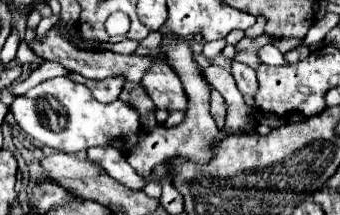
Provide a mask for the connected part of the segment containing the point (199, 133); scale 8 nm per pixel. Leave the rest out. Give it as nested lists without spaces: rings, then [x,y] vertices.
[[[163,35],[163,41],[161,41],[161,47],[173,67],[173,71],[181,77],[183,81],[183,87],[185,87],[185,93],[189,97],[189,109],[185,113],[185,121],[177,127],[155,127],[151,131],[143,131],[143,137],[141,137],[141,147],[135,151],[135,153],[129,153],[127,161],[131,161],[131,167],[139,173],[139,175],[149,175],[151,169],[159,163],[165,163],[167,159],[171,157],[187,157],[189,161],[195,161],[195,163],[203,163],[203,161],[209,161],[211,157],[211,149],[213,145],[219,145],[219,141],[225,137],[223,131],[217,129],[211,113],[209,113],[209,105],[211,105],[211,87],[207,85],[207,81],[203,79],[203,73],[201,73],[201,67],[193,61],[191,57],[191,49],[189,49],[189,43],[187,41],[179,41],[177,37],[173,35]]]

